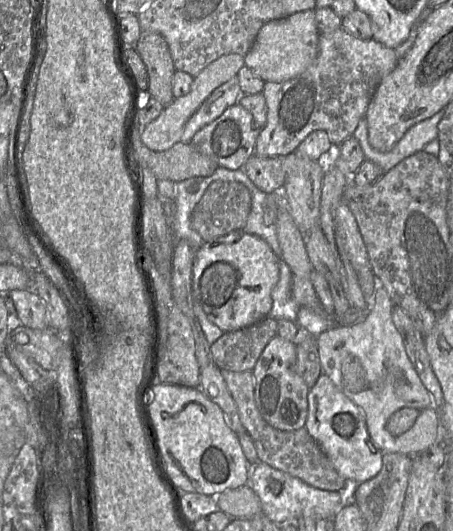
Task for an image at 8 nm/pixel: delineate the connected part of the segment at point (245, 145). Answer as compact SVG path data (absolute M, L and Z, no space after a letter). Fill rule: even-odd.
M236 103L227 108L216 120L199 130L190 144L213 159L218 167L238 170L243 169L247 160L254 155L260 131L254 123L252 114Z

